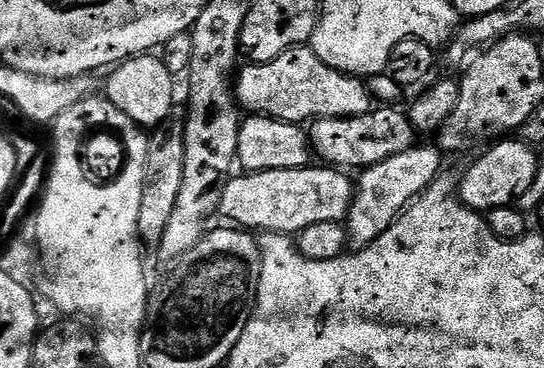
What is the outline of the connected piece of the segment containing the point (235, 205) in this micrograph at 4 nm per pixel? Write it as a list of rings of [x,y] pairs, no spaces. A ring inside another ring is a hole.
[[[314,167],[243,171],[242,176],[231,175],[221,187],[218,212],[226,215],[231,225],[258,234],[297,234],[308,226],[316,226],[316,222],[345,221],[350,215],[350,204],[354,201],[355,181],[349,180],[346,177],[349,175],[337,167]]]

